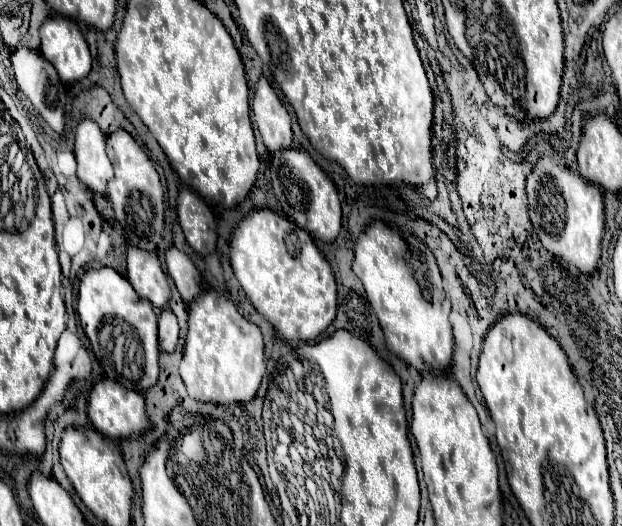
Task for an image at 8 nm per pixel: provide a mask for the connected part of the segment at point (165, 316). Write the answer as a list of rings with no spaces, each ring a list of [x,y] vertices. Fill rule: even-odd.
[[[162,308],[158,318],[158,340],[164,352],[174,352],[178,344],[178,320],[170,308]]]

